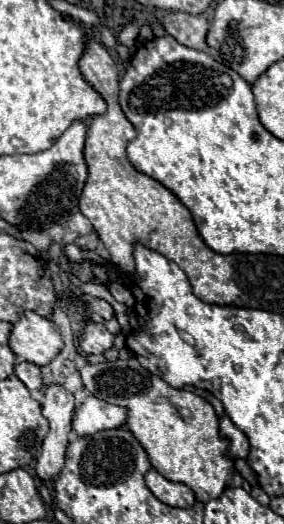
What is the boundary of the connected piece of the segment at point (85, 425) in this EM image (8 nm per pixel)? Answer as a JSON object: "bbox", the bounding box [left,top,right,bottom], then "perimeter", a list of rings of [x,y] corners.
{"bbox":[72,396,126,436],"perimeter":[[[88,396],[74,412],[72,418],[72,430],[78,436],[90,436],[102,430],[120,428],[126,420],[126,410],[114,404],[108,404],[104,400],[98,400],[96,396]]]}

